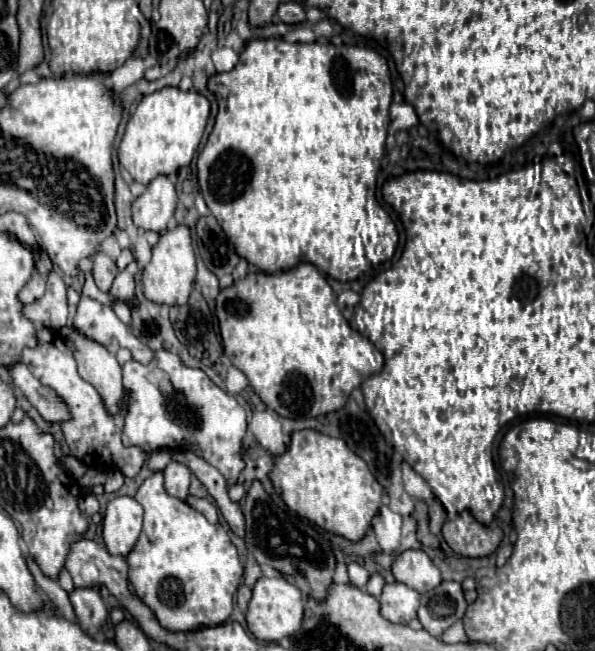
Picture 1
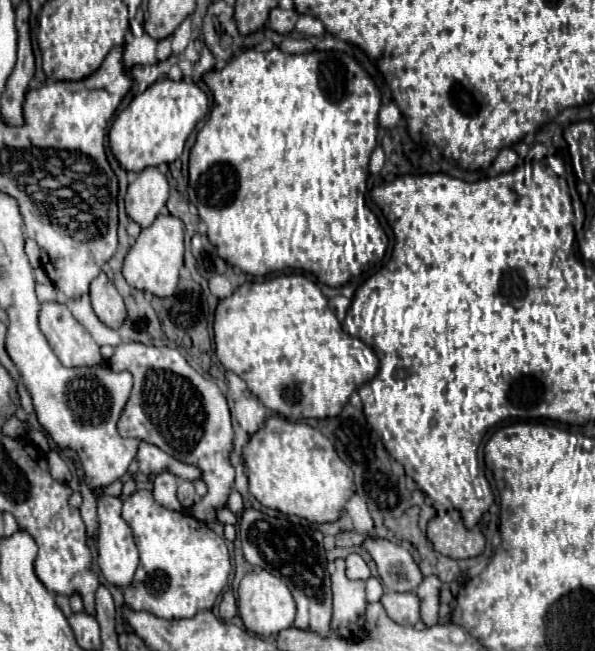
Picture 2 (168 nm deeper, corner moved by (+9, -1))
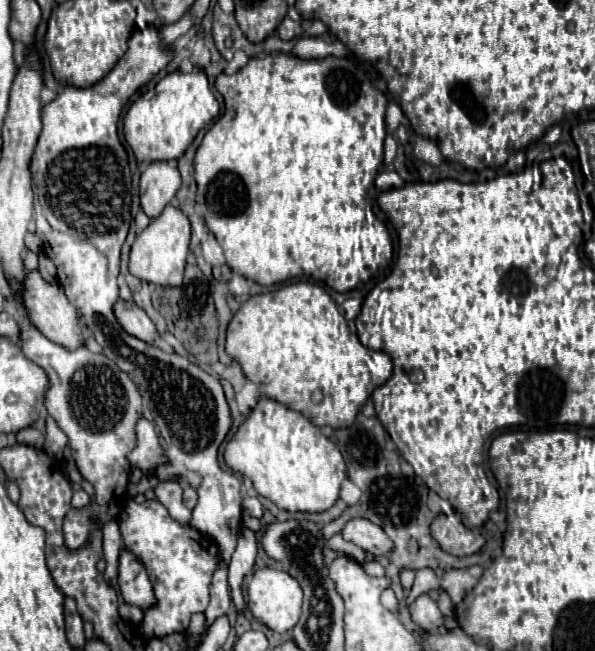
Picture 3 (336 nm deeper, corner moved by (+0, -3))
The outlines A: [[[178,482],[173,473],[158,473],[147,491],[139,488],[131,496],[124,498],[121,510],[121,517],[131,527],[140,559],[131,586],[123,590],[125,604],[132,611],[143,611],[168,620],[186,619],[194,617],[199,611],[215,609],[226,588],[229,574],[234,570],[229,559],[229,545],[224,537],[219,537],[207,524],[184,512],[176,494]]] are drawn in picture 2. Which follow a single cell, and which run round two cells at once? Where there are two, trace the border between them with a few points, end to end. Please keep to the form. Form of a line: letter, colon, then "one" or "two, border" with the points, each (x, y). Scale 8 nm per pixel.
A: two, border (150, 488), (152, 496), (162, 506), (170, 510), (183, 512)

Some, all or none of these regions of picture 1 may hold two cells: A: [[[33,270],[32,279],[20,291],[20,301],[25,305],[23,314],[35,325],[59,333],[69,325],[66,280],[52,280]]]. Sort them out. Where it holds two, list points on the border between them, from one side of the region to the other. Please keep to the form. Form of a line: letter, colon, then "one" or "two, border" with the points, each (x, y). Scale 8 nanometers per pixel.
A: two, border (48, 278), (42, 295), (38, 299), (24, 304)

